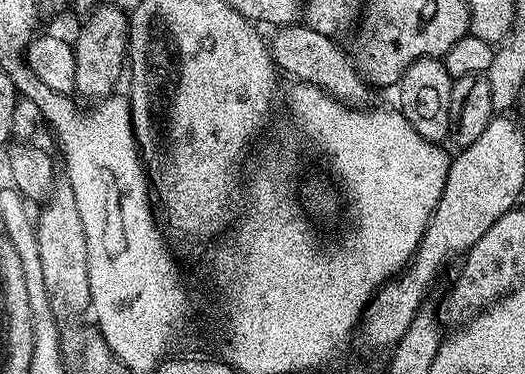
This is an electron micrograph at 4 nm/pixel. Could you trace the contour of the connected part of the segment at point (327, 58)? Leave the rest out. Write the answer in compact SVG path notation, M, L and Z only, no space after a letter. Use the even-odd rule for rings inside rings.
M295 21L277 28L274 36L269 36L268 46L279 72L291 75L291 80L300 83L311 83L326 91L334 99L347 105L366 105L370 99L371 84L362 78L358 68L354 66L349 54L337 47L331 36L320 33L316 29Z

